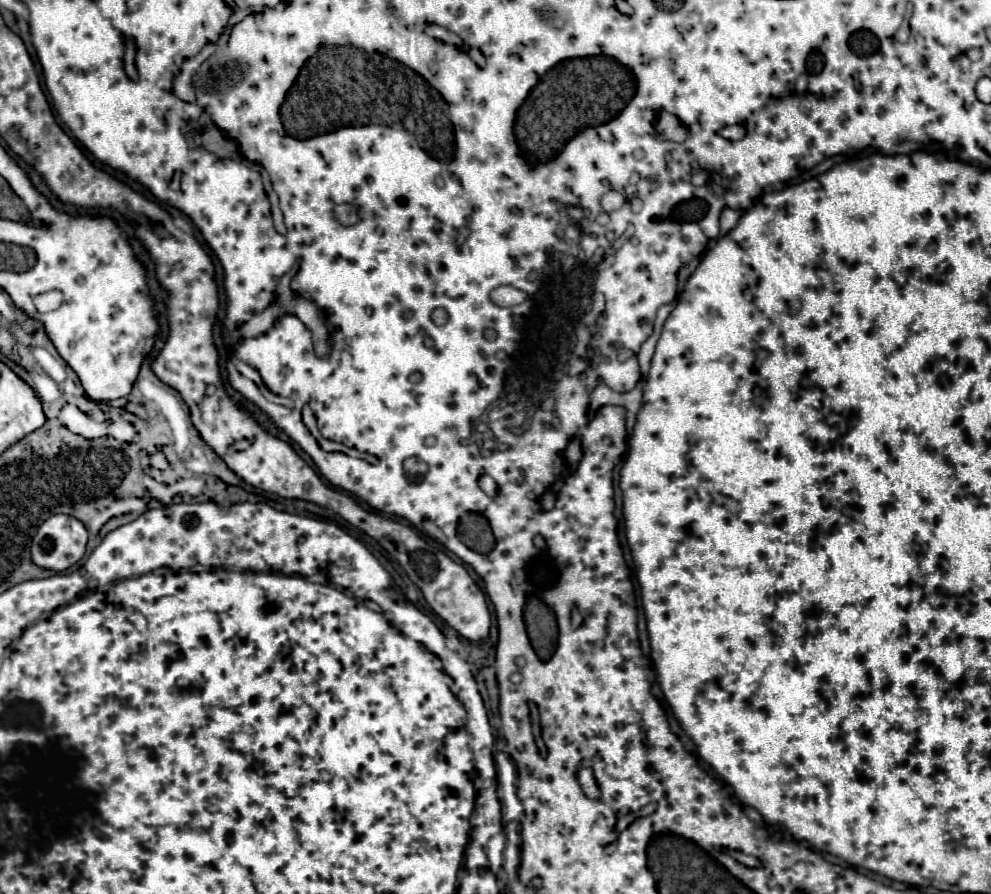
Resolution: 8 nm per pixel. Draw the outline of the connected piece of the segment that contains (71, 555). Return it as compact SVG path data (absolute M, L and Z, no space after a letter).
M54 514L36 532L30 554L34 564L54 572L74 566L86 552L86 526L68 514Z

